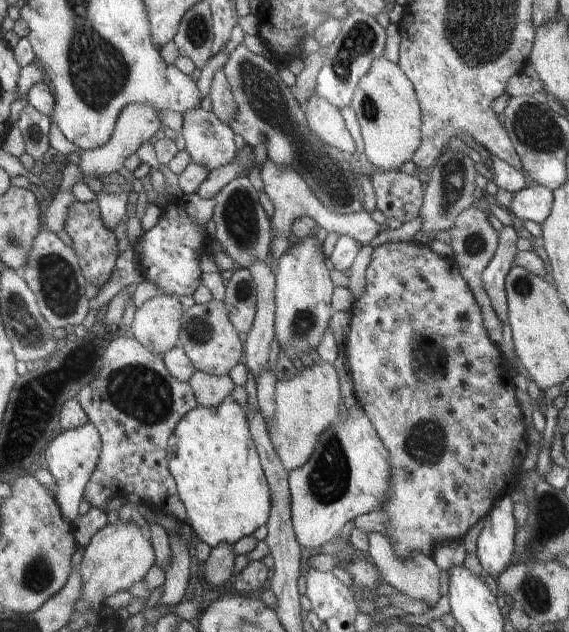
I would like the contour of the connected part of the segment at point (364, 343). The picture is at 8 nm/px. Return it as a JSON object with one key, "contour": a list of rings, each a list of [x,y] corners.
{"contour":[[[389,242],[373,249],[371,262],[366,272],[366,285],[363,296],[354,301],[351,310],[351,322],[347,332],[347,342],[343,352],[349,362],[353,388],[358,403],[369,422],[377,431],[383,446],[389,454],[391,464],[391,490],[387,494],[387,502],[383,502],[382,512],[387,512],[387,538],[395,546],[397,558],[411,558],[411,554],[421,552],[431,557],[435,544],[445,541],[460,541],[479,520],[489,514],[495,500],[510,496],[518,490],[521,480],[523,459],[527,456],[527,433],[520,405],[515,397],[515,383],[512,372],[506,364],[498,345],[491,342],[485,330],[481,309],[473,292],[465,282],[457,263],[452,257],[437,255],[428,245],[417,242]]]}

